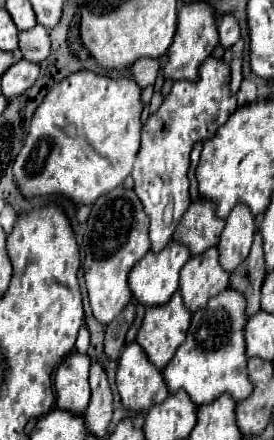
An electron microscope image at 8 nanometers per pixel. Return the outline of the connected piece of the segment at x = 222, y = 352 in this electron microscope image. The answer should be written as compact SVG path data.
M228 288L214 296L204 310L192 314L192 326L186 332L184 344L178 348L174 360L162 370L168 392L186 390L196 406L212 402L220 394L230 394L240 402L252 394L252 382L246 370L246 344L244 344L244 316L246 300L236 290Z

